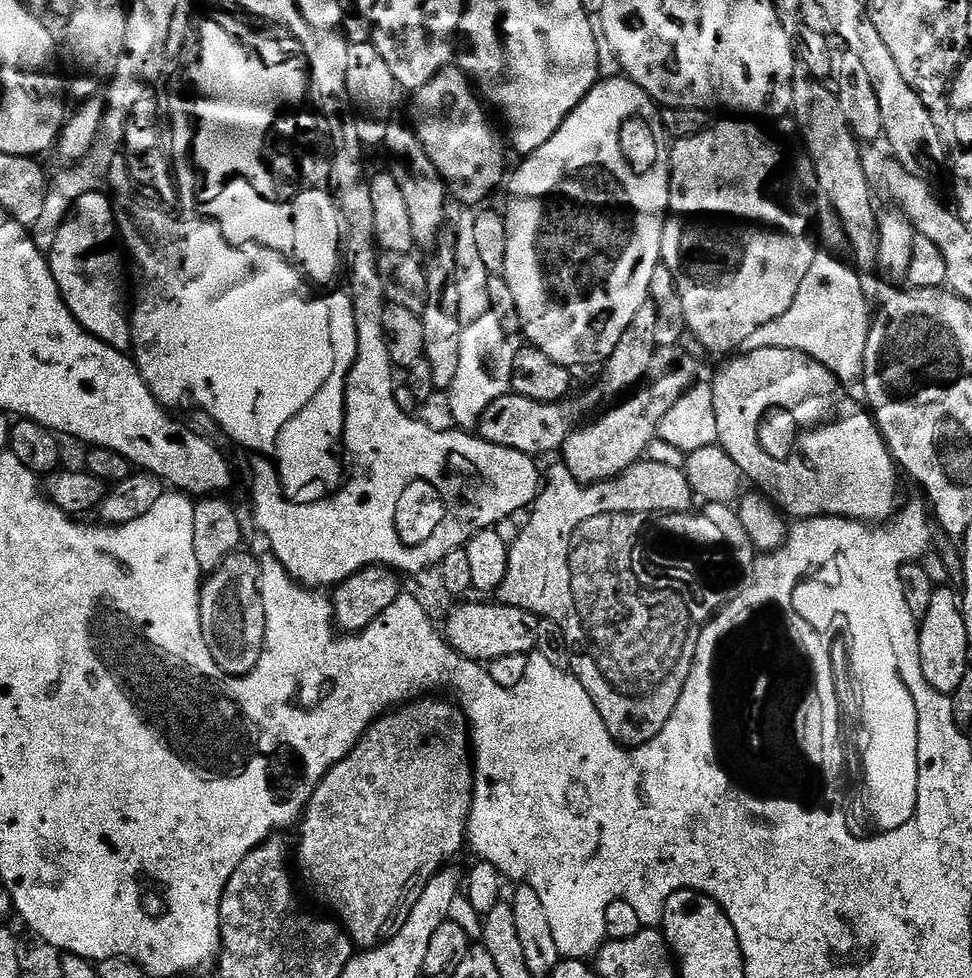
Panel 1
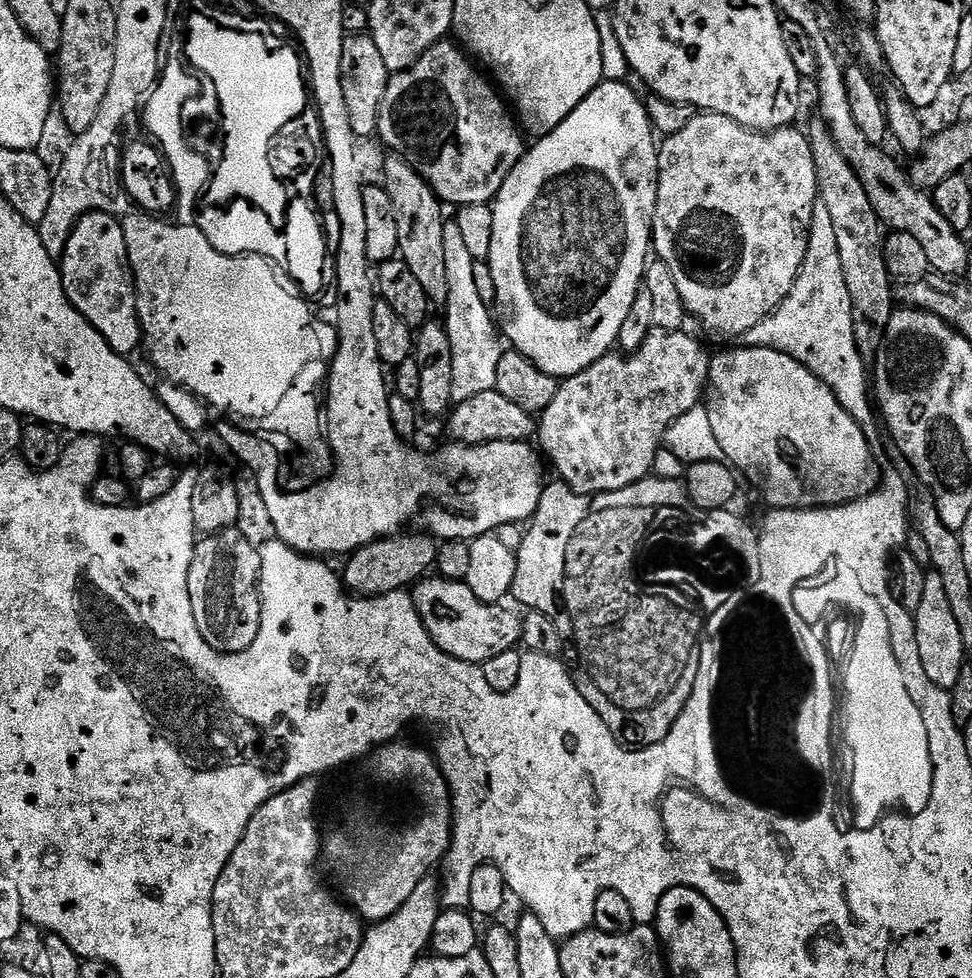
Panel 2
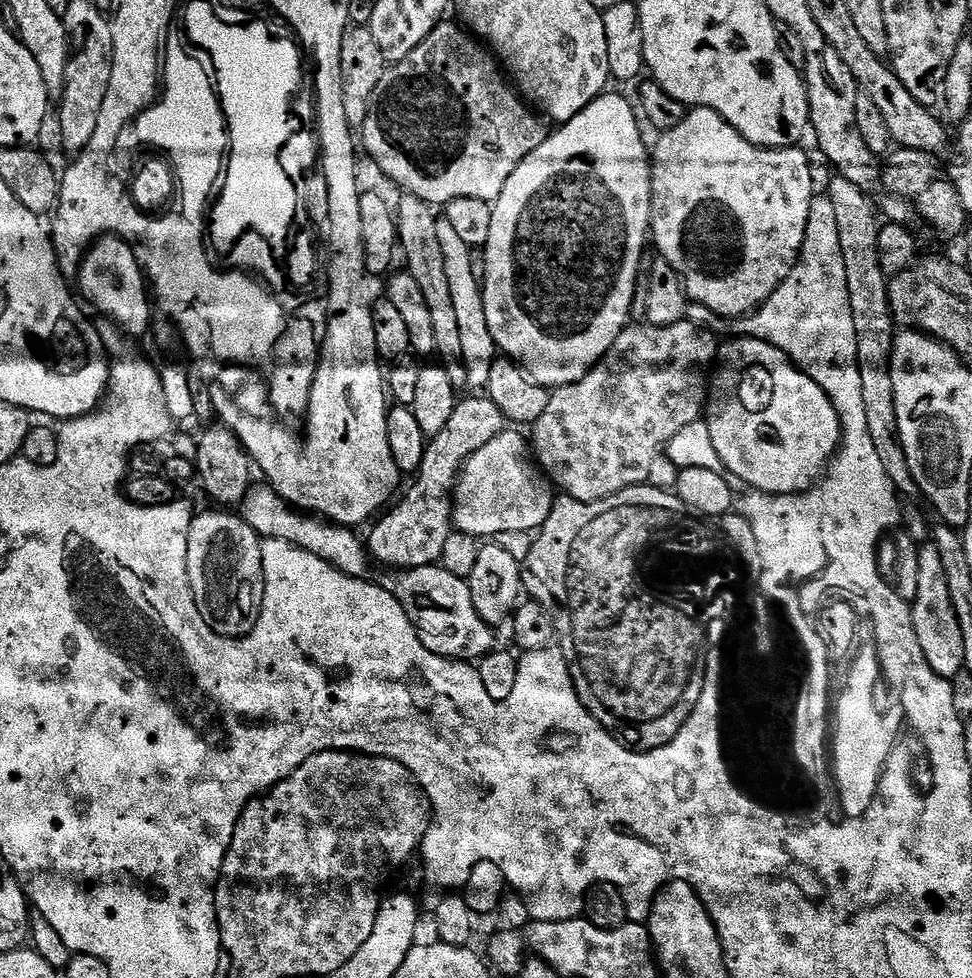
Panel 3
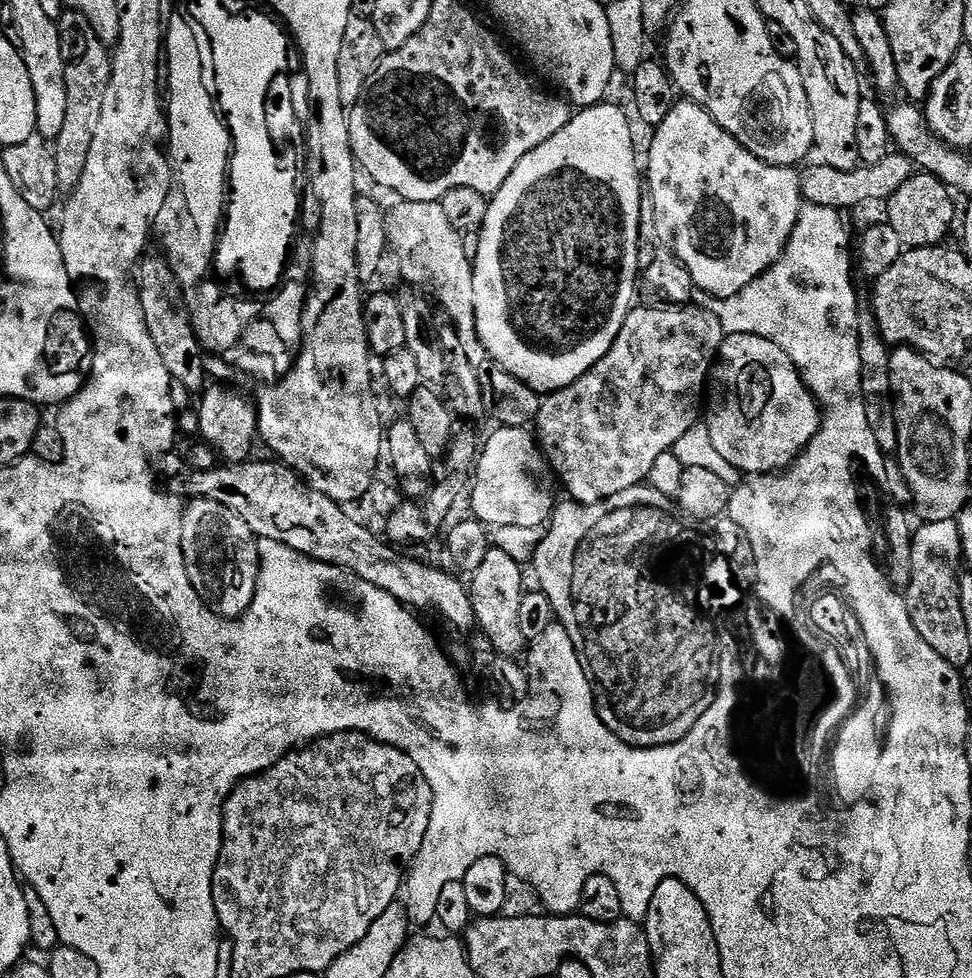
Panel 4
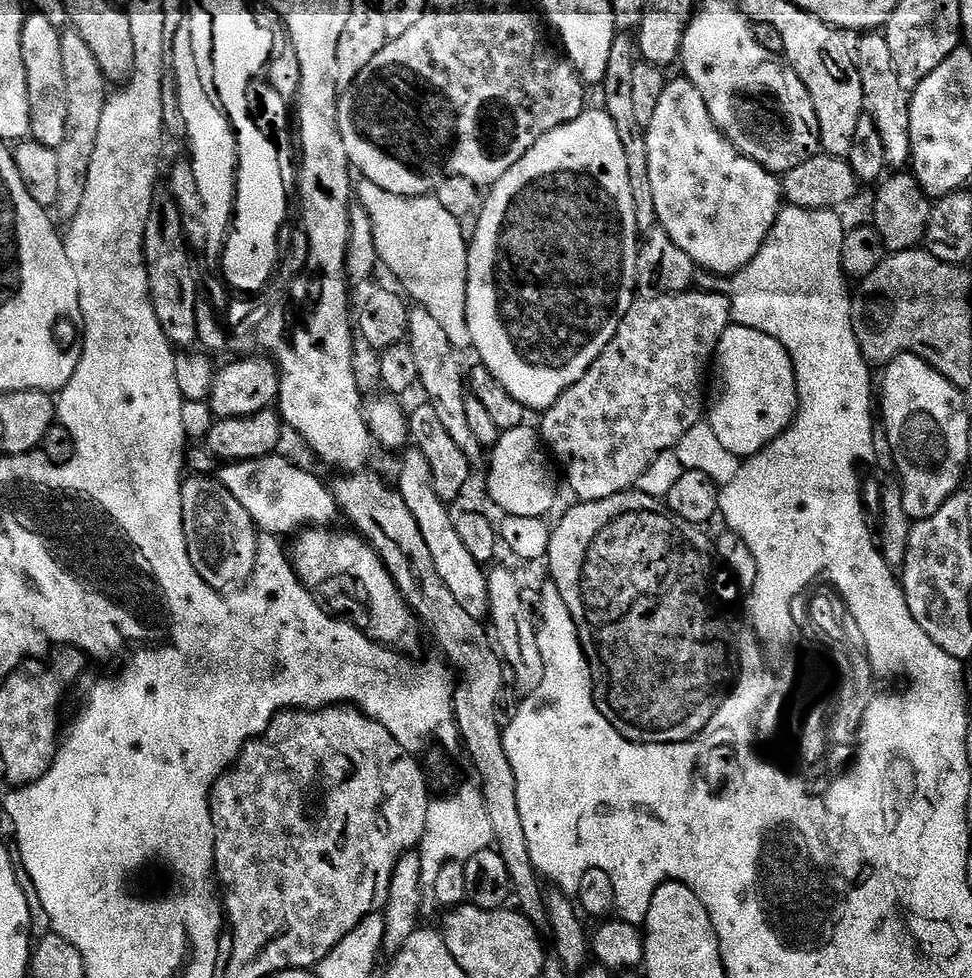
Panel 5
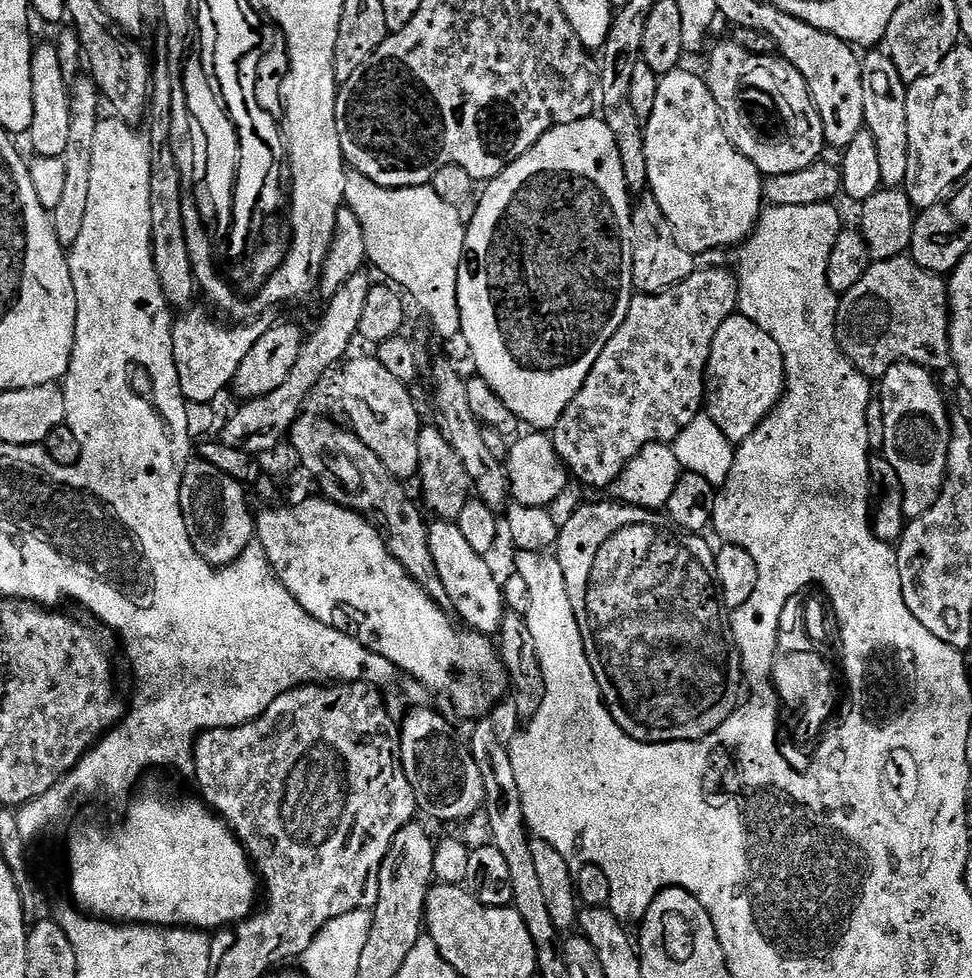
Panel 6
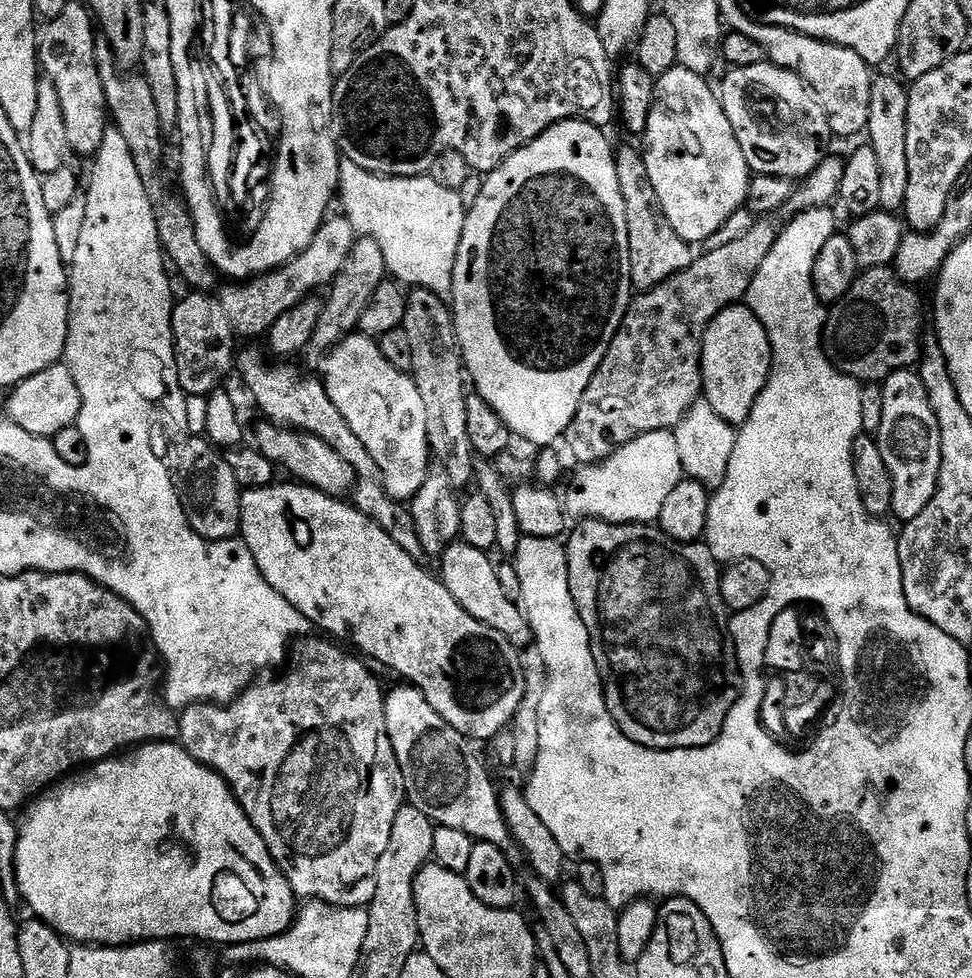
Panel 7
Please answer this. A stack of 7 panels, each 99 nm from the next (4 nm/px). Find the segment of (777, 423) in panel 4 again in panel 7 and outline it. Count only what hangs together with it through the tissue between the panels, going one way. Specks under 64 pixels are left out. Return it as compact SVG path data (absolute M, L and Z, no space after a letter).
M747 303L723 308L704 335L700 355L700 383L703 399L726 423L739 426L746 422L758 394L762 392L772 372L772 347L764 323L753 314Z

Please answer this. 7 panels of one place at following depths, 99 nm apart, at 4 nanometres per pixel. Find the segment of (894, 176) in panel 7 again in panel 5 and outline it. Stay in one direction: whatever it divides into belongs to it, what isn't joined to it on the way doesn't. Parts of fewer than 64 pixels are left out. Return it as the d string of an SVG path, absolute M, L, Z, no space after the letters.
M873 30L859 37L860 45L855 45L854 59L856 69L860 71L862 78L862 90L864 91L864 103L866 110L871 115L878 132L882 134L882 142L886 150L886 162L892 170L904 170L909 167L912 159L912 147L910 146L910 93L896 73L894 58L890 54L890 42L887 35Z

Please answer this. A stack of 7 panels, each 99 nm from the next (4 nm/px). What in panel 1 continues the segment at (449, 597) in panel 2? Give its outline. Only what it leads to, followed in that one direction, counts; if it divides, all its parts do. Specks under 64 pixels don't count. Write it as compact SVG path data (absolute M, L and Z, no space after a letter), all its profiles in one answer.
M460 604L448 616L442 632L454 651L466 660L487 662L494 658L506 658L506 654L528 656L536 652L536 637L540 620L524 608L512 608L509 604Z

